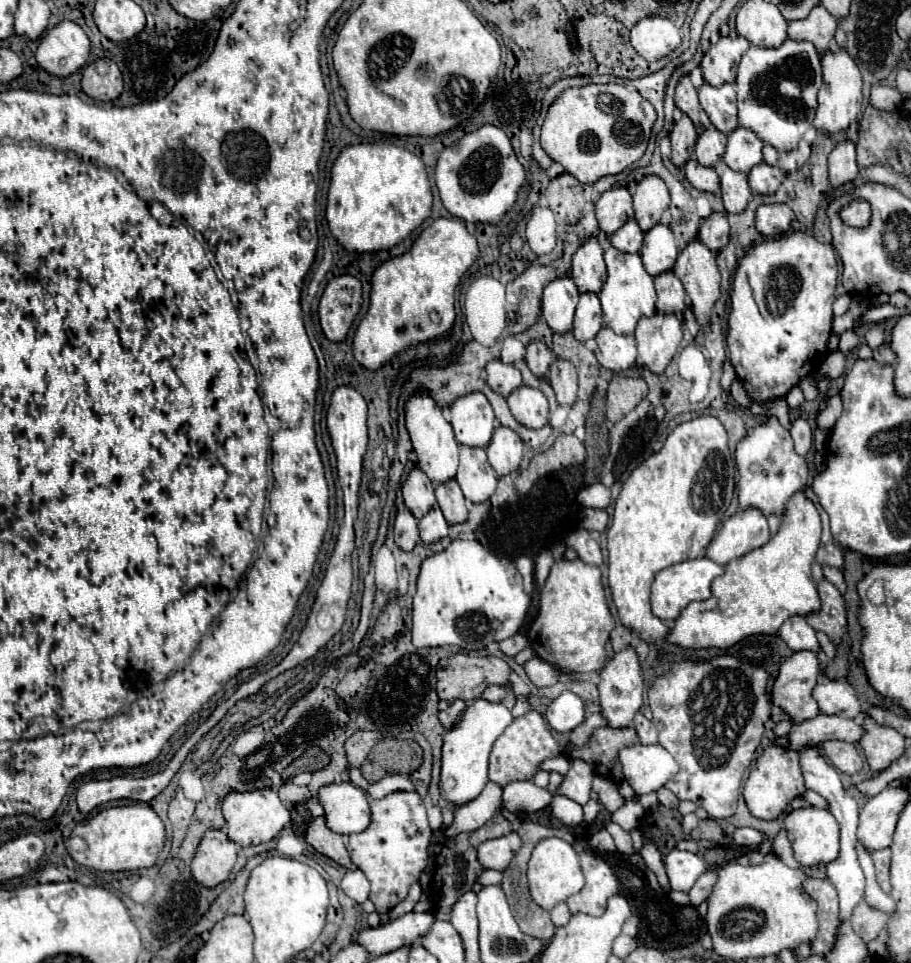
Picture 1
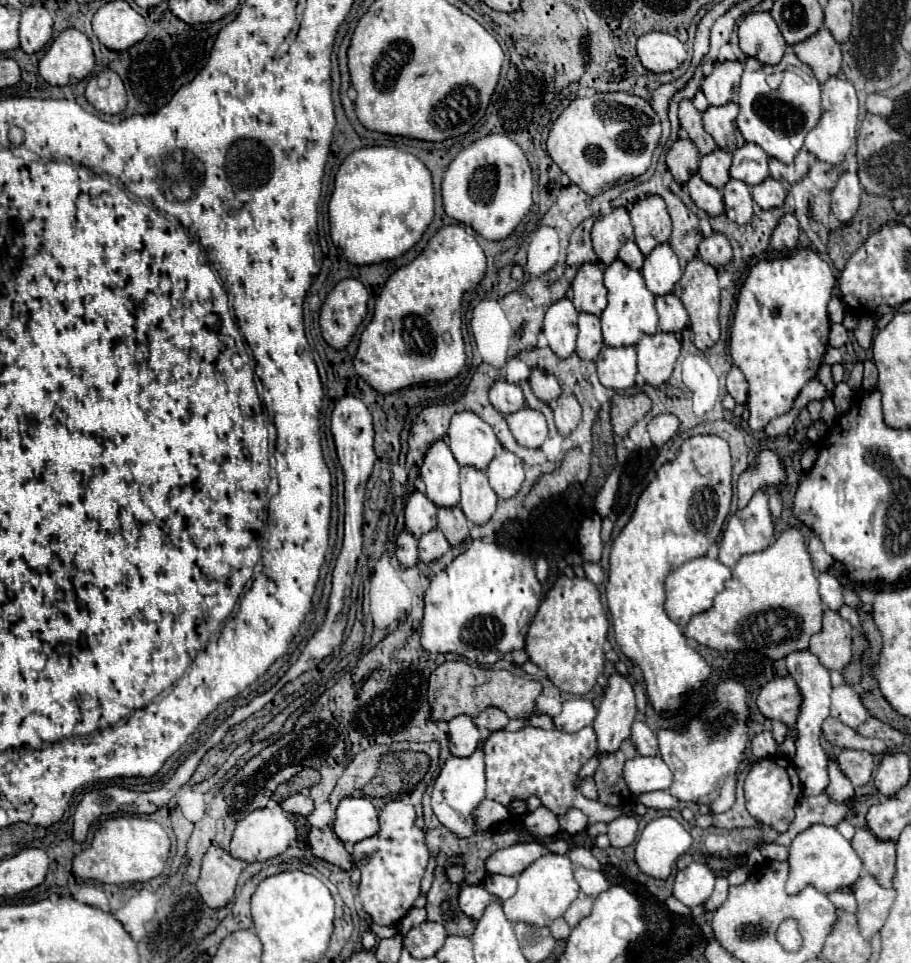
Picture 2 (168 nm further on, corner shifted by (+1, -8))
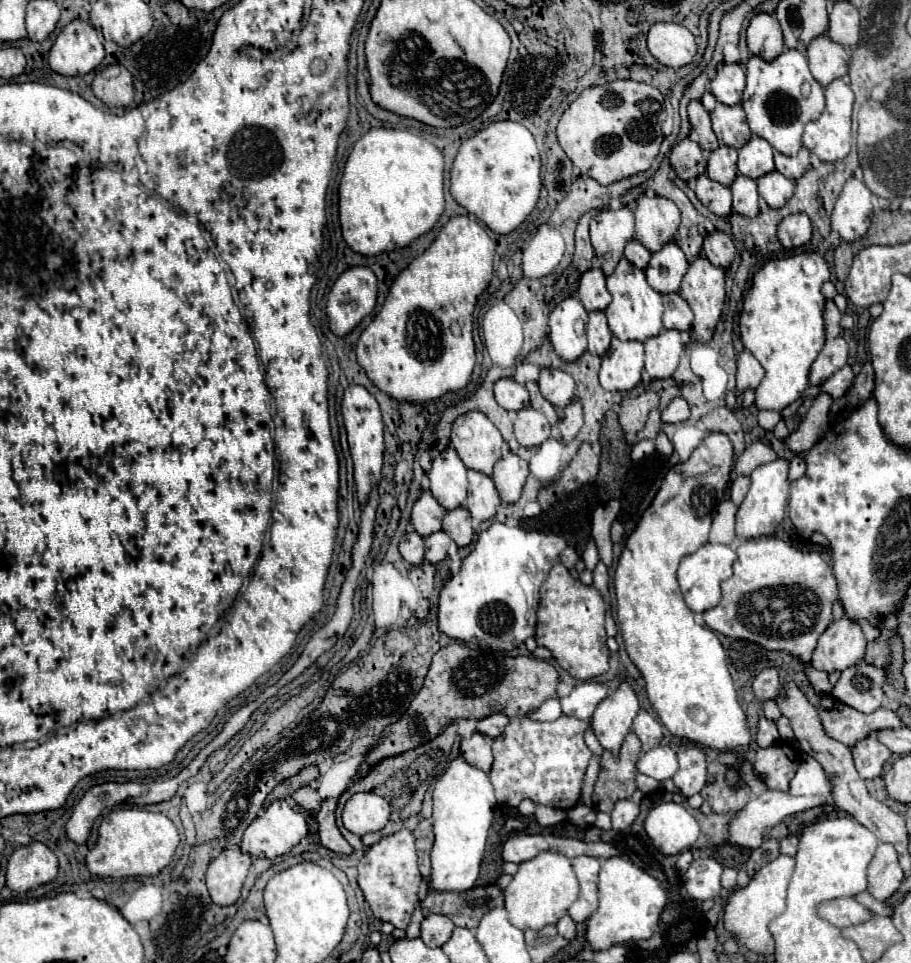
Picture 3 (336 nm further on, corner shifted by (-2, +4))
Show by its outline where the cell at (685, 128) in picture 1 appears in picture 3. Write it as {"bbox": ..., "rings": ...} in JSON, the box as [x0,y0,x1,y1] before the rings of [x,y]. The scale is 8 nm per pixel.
{"bbox":[669,138,705,180],"rings":[[[691,138],[681,140],[669,154],[671,166],[675,168],[677,176],[681,180],[691,180],[699,174],[705,172],[705,158],[703,158],[703,150],[697,142],[693,142]]]}

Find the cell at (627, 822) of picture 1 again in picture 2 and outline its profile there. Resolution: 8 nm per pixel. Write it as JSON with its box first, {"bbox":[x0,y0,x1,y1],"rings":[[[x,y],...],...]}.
{"bbox":[624,756,672,794],"rings":[[[636,756],[624,766],[624,780],[632,794],[668,790],[672,786],[672,772],[660,756]]]}

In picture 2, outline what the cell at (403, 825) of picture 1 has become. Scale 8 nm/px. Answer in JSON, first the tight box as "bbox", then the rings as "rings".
{"bbox":[352,800,430,924],"rings":[[[392,800],[380,812],[380,830],[372,838],[354,844],[352,858],[362,872],[358,896],[364,910],[376,924],[398,924],[420,896],[420,880],[426,872],[430,852],[424,842],[424,832],[414,826],[416,812],[402,800]]]}

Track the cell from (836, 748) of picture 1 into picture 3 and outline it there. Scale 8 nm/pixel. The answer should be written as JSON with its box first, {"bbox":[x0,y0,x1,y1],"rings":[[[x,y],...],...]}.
{"bbox":[853,736,891,778],"rings":[[[867,736],[853,746],[853,760],[855,768],[861,778],[875,778],[881,774],[883,766],[891,758],[891,750],[885,748],[875,736]]]}

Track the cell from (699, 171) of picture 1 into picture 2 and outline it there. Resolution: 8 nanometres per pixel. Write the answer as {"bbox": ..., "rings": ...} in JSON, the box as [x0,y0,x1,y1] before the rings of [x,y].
{"bbox":[688,174,724,216],"rings":[[[698,174],[688,180],[688,190],[690,190],[690,198],[694,200],[694,204],[696,204],[700,210],[708,212],[710,216],[720,216],[720,214],[724,214],[722,192],[716,190],[714,186],[706,184]]]}

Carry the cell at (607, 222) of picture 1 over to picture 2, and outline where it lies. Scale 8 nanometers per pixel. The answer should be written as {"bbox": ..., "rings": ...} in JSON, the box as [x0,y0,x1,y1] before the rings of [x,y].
{"bbox":[592,208,632,268],"rings":[[[614,208],[608,216],[602,216],[592,226],[592,248],[606,268],[618,258],[618,250],[632,238],[632,224],[626,208]]]}

